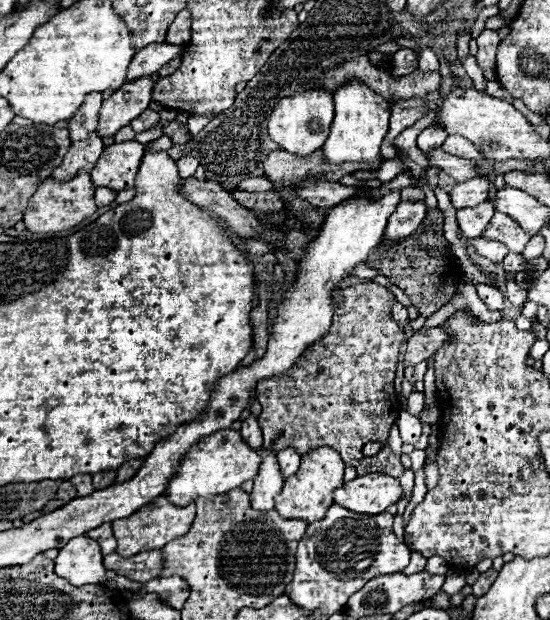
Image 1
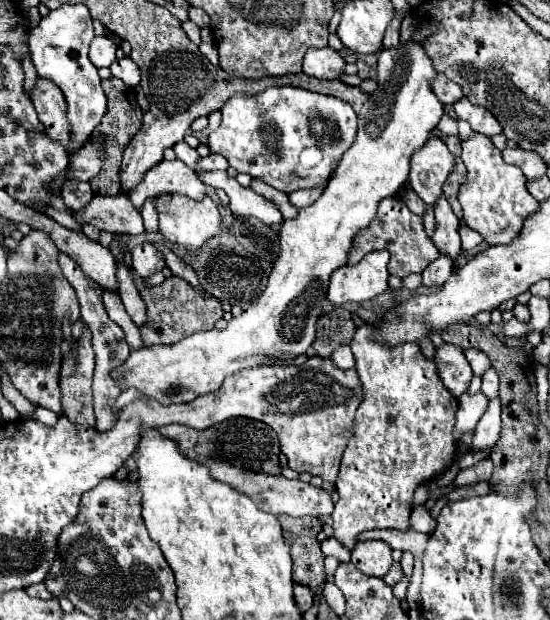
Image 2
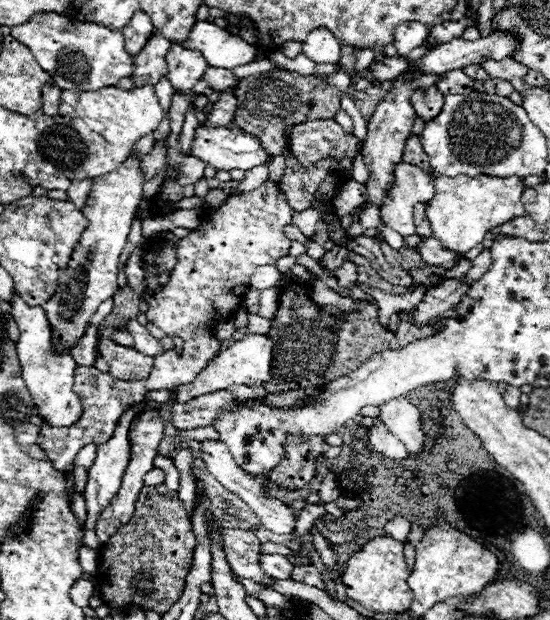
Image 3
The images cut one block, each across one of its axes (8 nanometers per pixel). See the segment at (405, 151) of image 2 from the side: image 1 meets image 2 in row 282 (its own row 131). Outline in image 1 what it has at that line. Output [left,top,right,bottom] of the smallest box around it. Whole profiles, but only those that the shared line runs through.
[268,90,334,156]

